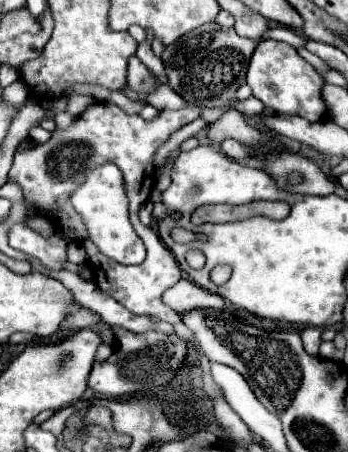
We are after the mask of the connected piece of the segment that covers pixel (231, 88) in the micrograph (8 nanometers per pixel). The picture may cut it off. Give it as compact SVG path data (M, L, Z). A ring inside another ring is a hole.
M217 23L201 25L167 45L161 59L171 89L185 101L199 101L205 107L221 107L235 97L239 85L245 83L247 65L255 49L255 41L241 37L235 29L223 29Z

